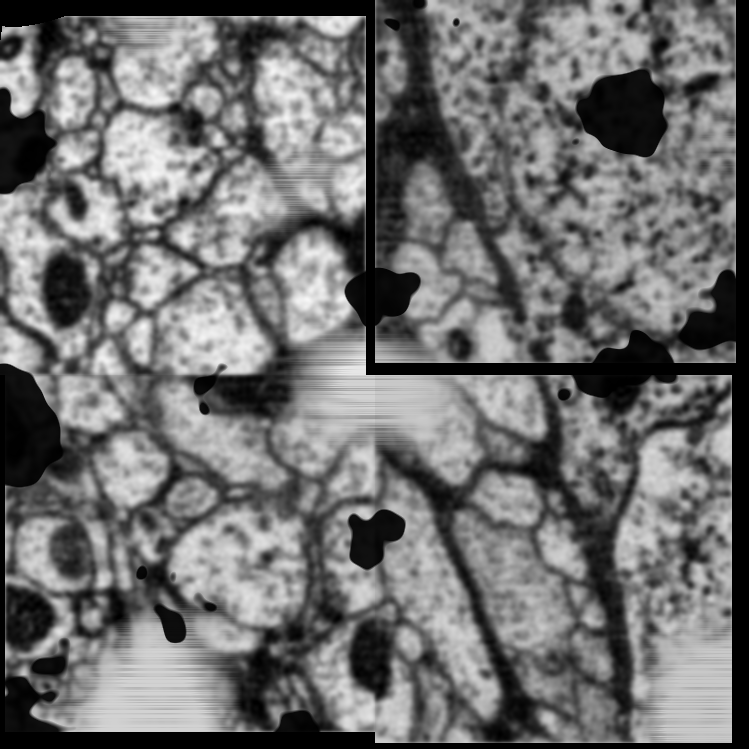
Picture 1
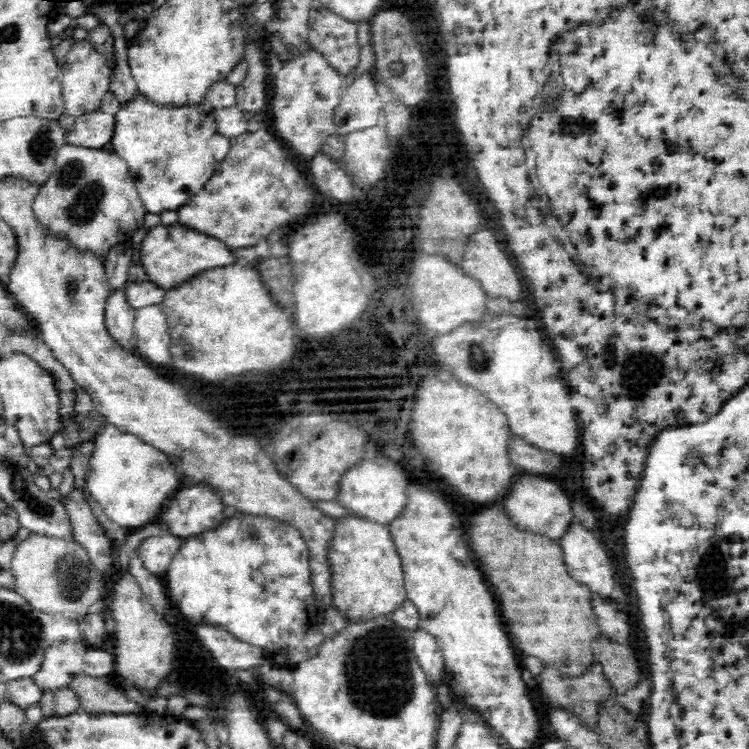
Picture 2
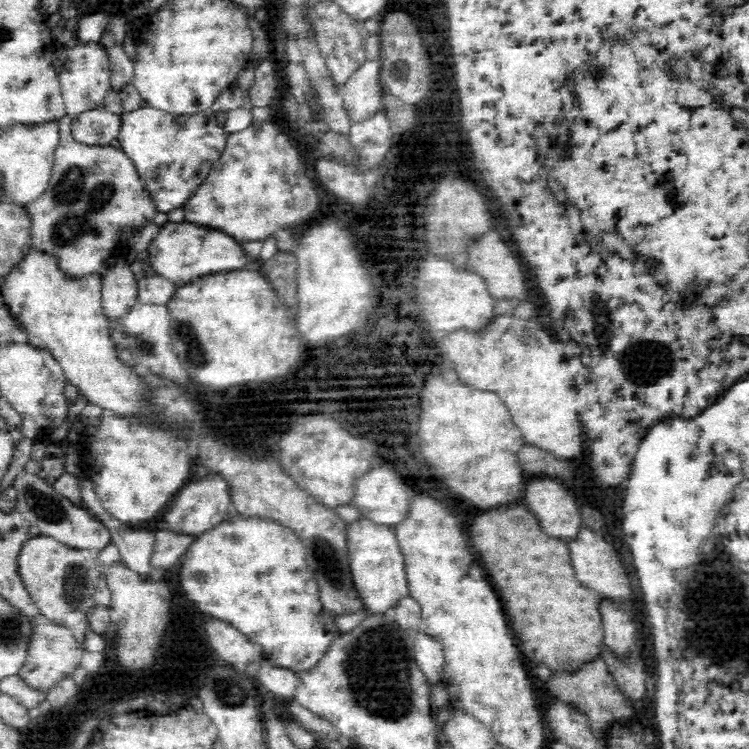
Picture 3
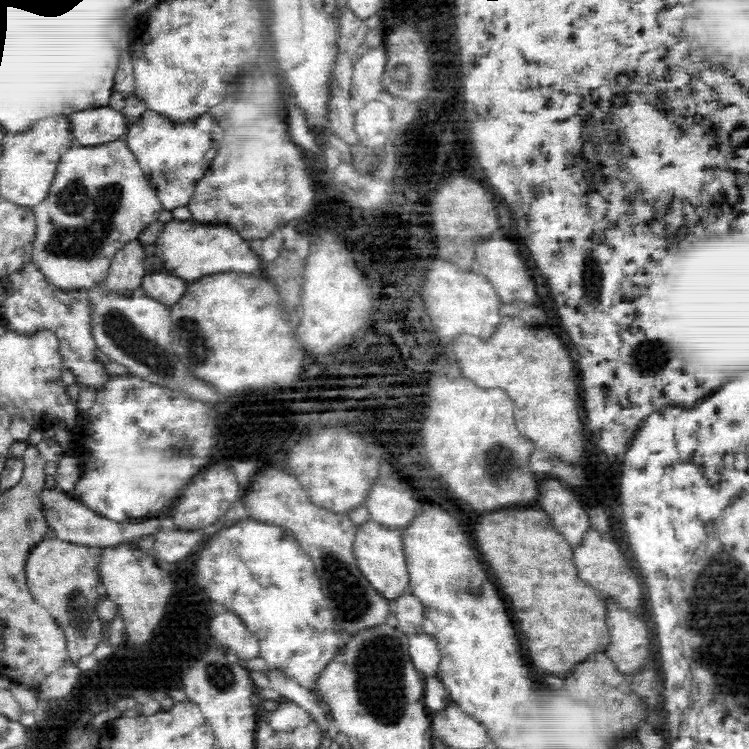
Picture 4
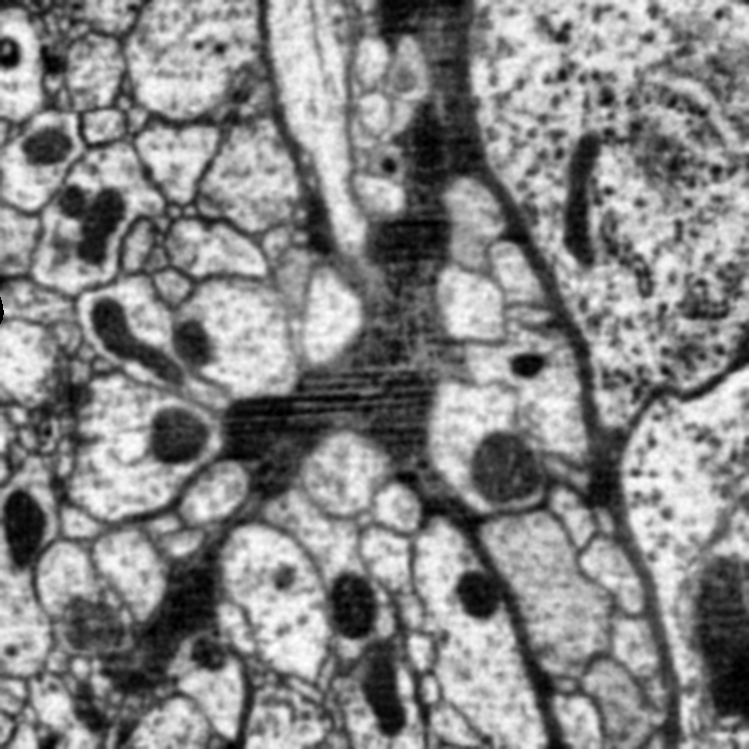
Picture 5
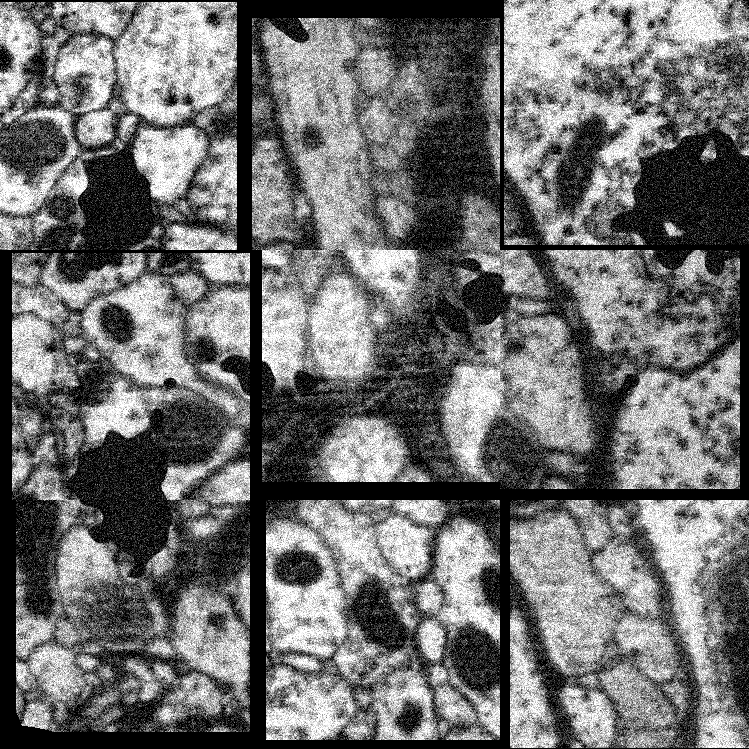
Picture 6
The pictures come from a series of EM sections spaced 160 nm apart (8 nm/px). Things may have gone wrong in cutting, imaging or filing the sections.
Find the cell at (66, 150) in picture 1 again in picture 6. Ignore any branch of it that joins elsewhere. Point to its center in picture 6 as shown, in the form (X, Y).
(98, 130)

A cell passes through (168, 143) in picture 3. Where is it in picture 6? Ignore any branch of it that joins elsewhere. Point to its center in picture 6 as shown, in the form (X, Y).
(163, 161)

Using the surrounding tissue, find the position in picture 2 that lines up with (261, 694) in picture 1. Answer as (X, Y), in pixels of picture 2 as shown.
(256, 712)

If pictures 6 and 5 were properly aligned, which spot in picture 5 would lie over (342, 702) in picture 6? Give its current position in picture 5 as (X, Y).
(326, 712)

